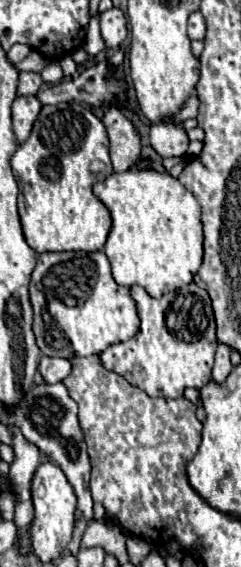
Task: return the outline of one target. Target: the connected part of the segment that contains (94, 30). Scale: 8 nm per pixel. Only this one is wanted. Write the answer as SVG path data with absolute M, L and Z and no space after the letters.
M94 17L88 25L88 33L86 33L86 39L84 39L84 51L90 55L90 57L96 57L98 53L102 53L106 49L106 43L100 35L100 27L98 27L98 17Z

